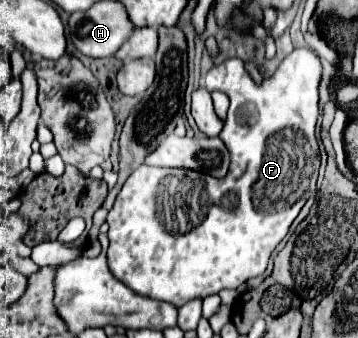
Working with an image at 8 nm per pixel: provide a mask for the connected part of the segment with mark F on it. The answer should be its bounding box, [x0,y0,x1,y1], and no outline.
[108,48,320,308]

